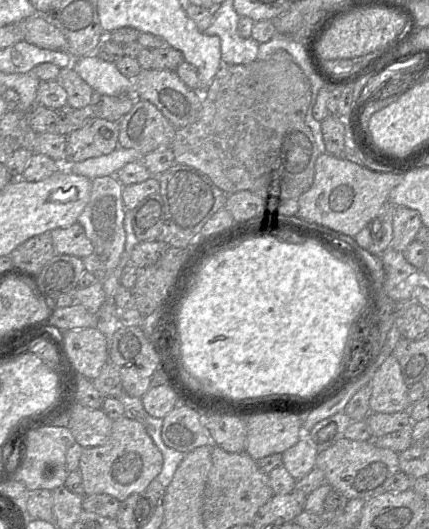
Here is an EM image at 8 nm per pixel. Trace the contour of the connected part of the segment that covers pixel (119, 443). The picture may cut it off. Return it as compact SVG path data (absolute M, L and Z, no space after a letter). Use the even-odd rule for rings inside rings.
M122 416L112 422L108 441L100 446L82 449L79 471L83 479L84 495L108 494L123 502L133 494L143 494L157 478L163 467L163 455L145 426Z

